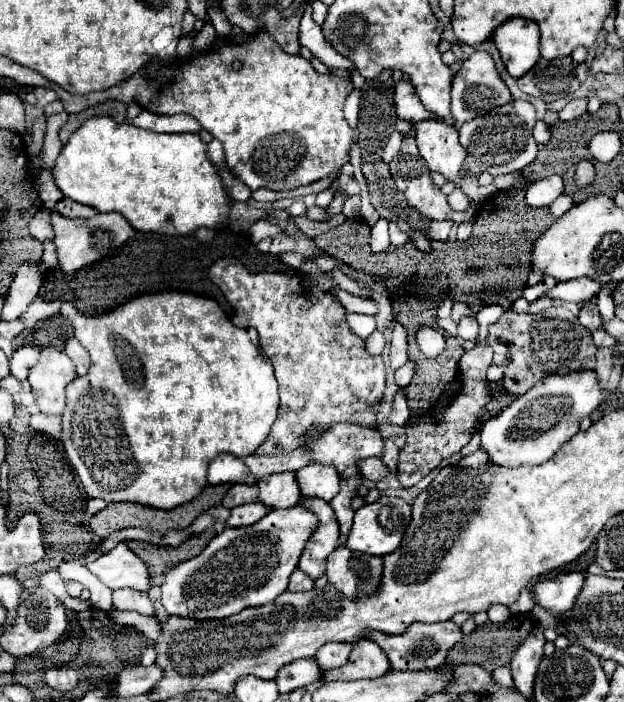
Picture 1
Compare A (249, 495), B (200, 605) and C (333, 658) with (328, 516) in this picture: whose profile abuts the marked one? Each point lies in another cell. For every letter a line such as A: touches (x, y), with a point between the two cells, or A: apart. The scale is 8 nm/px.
A: apart
B: touches (312, 533)
C: apart

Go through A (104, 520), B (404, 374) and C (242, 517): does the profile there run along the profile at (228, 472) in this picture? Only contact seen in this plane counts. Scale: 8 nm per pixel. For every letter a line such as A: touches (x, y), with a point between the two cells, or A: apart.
A: touches (219, 484)
B: apart
C: apart

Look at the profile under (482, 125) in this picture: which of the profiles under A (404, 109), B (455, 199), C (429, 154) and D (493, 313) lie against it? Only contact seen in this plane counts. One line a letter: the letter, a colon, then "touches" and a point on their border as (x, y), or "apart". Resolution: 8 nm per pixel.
A: apart
B: touches (464, 192)
C: touches (462, 148)
D: apart

